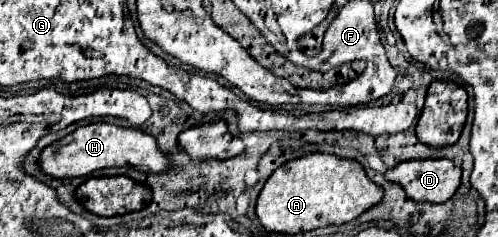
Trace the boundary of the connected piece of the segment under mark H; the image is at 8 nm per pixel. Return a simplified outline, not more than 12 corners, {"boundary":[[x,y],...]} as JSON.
{"boundary":[[90,123],[42,149],[40,171],[168,169],[154,137]]}

